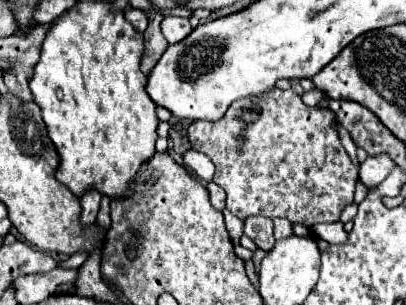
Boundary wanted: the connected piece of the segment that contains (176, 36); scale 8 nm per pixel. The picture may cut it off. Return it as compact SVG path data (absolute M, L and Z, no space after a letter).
M169 16L169 18L163 18L163 22L161 22L161 32L169 44L181 42L185 36L191 34L191 30L193 30L193 26L189 24L189 18Z

